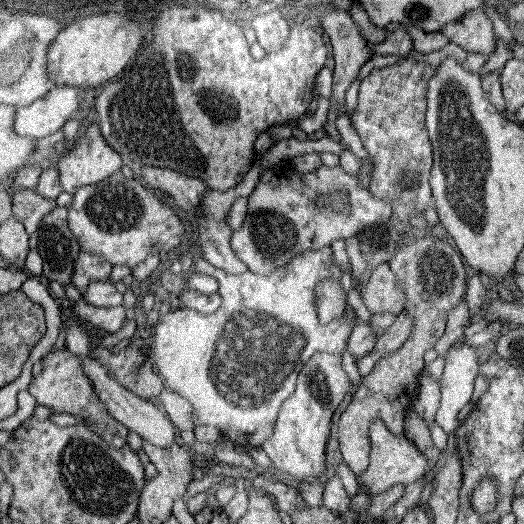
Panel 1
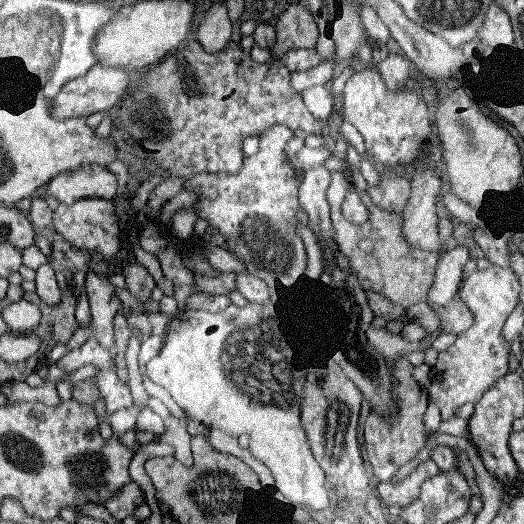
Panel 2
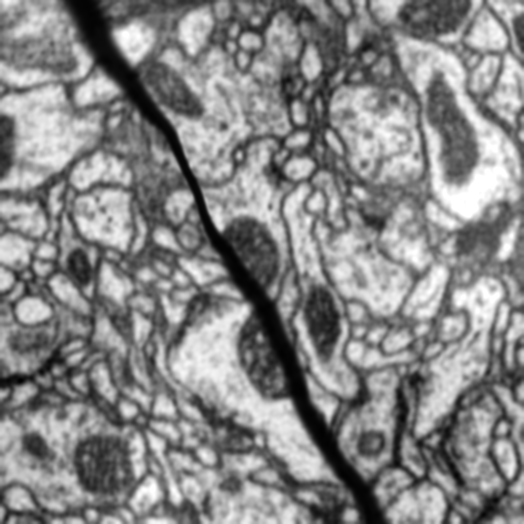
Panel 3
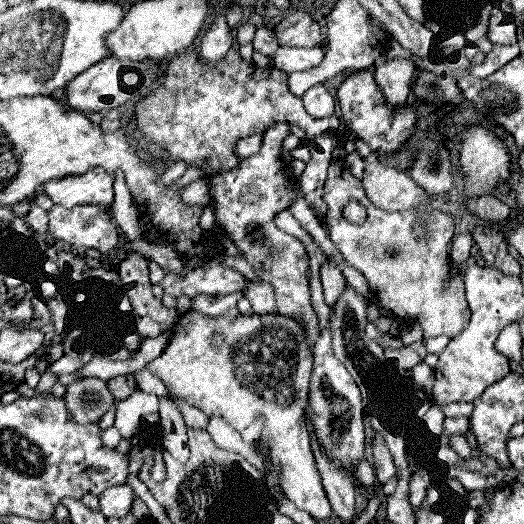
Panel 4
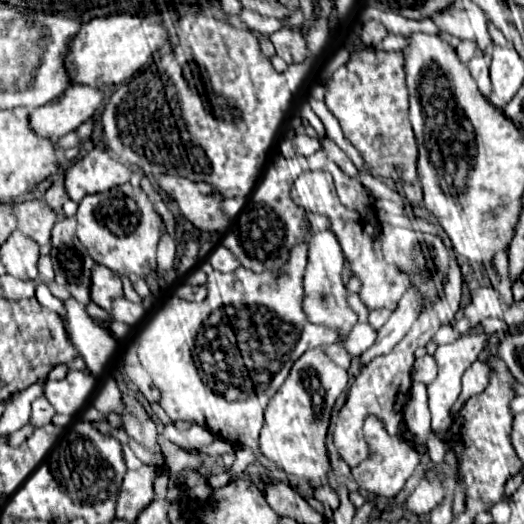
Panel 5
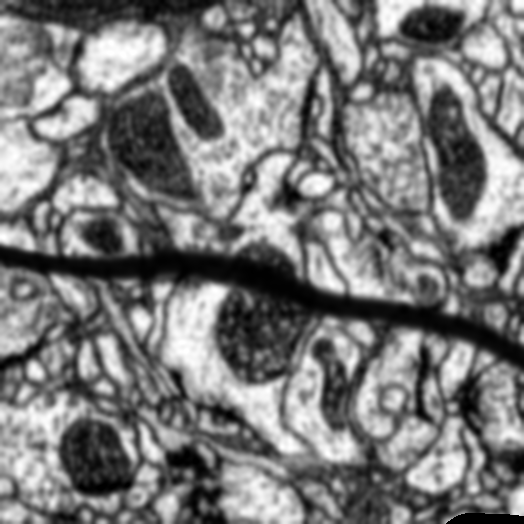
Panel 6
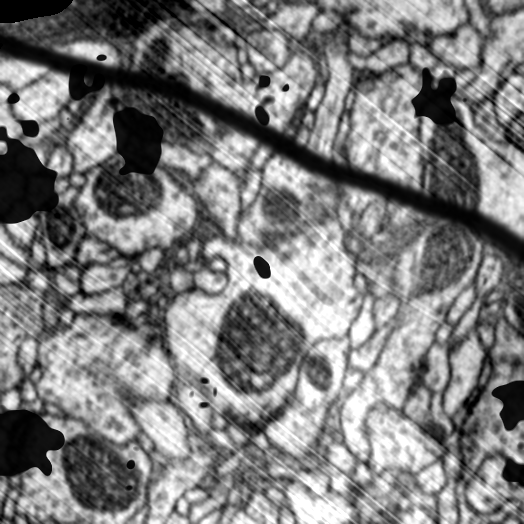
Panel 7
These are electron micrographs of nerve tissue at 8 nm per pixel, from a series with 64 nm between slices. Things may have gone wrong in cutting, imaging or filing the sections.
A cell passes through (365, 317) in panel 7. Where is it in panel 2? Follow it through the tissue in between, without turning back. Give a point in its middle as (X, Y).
(391, 346)

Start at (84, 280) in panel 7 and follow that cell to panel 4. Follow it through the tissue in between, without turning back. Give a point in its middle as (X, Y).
(145, 327)

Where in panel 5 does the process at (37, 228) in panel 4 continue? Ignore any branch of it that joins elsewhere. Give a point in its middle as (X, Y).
(55, 198)

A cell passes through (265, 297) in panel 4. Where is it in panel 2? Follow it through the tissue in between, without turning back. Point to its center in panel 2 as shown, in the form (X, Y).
(252, 288)

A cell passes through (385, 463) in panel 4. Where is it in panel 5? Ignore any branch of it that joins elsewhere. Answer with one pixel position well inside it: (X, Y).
(381, 390)

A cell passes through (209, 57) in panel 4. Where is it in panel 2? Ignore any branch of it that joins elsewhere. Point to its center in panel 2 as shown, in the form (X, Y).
(215, 31)

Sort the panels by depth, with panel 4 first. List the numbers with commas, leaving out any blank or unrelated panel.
4, 2, 3, 6, 5, 1, 7

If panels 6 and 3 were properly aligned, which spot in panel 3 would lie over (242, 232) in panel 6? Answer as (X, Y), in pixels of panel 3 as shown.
(236, 203)

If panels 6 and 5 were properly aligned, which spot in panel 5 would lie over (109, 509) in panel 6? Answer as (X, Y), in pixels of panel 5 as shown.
(95, 516)

